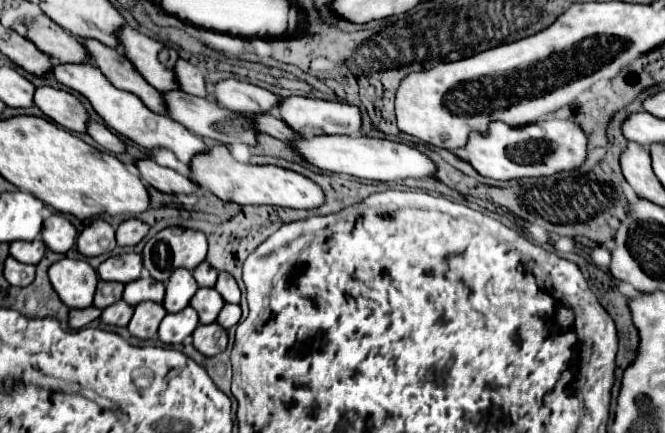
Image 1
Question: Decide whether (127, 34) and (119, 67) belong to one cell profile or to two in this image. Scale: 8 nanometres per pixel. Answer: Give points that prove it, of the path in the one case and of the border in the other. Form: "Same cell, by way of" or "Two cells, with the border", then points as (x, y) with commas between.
Two cells, with the border (118, 49), (133, 64), (133, 68), (143, 77), (143, 80), (146, 80), (147, 84), (153, 85), (153, 88), (160, 90), (162, 93)

